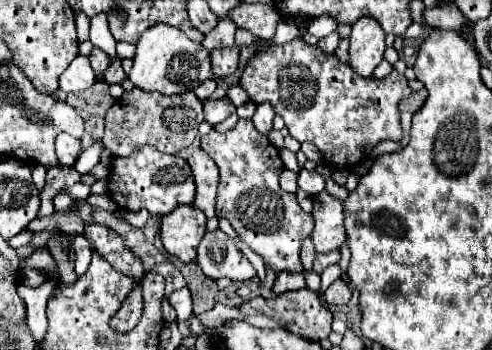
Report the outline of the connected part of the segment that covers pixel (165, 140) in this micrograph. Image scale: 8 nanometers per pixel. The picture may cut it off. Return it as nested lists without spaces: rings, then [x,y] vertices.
[[[134,88],[132,92],[124,92],[124,96],[108,110],[102,144],[112,150],[114,156],[130,156],[136,146],[144,144],[150,144],[166,154],[178,154],[196,140],[202,120],[202,100],[198,100],[194,92],[164,96],[160,92],[144,92]]]

